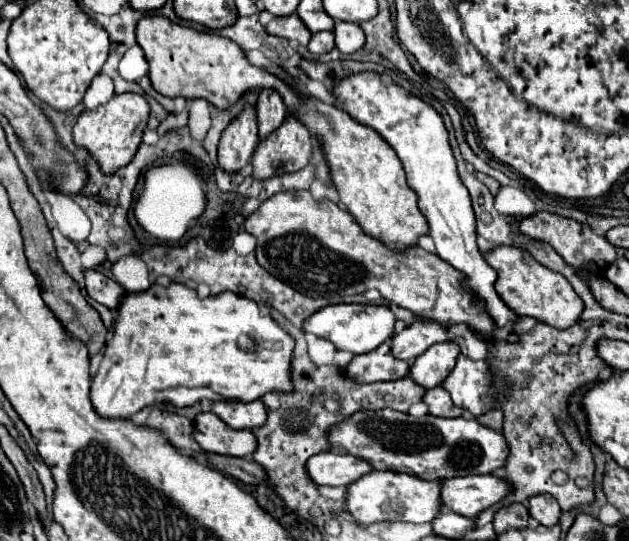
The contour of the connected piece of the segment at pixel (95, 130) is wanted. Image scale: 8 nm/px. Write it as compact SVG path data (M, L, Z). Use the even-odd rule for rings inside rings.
M136 93L114 95L108 103L96 107L92 111L80 113L80 117L72 129L74 143L78 147L86 149L94 157L94 161L98 163L98 167L104 175L112 175L114 171L118 171L120 167L130 163L132 157L136 155L140 141L142 141L142 133L148 123L148 113L150 113L148 101L142 95L136 95Z

